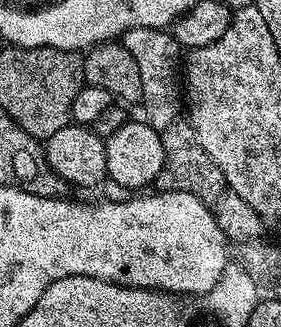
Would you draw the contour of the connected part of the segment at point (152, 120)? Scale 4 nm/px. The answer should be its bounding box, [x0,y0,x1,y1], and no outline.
[120,28,184,131]

